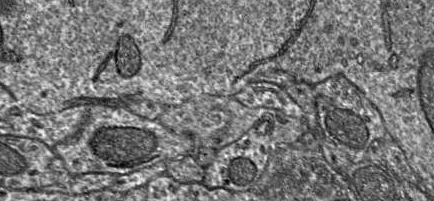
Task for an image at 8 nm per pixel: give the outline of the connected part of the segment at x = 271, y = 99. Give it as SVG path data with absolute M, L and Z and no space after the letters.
M250 82L233 97L249 108L272 108L287 116L303 119L302 109L287 94L285 88L273 83Z

